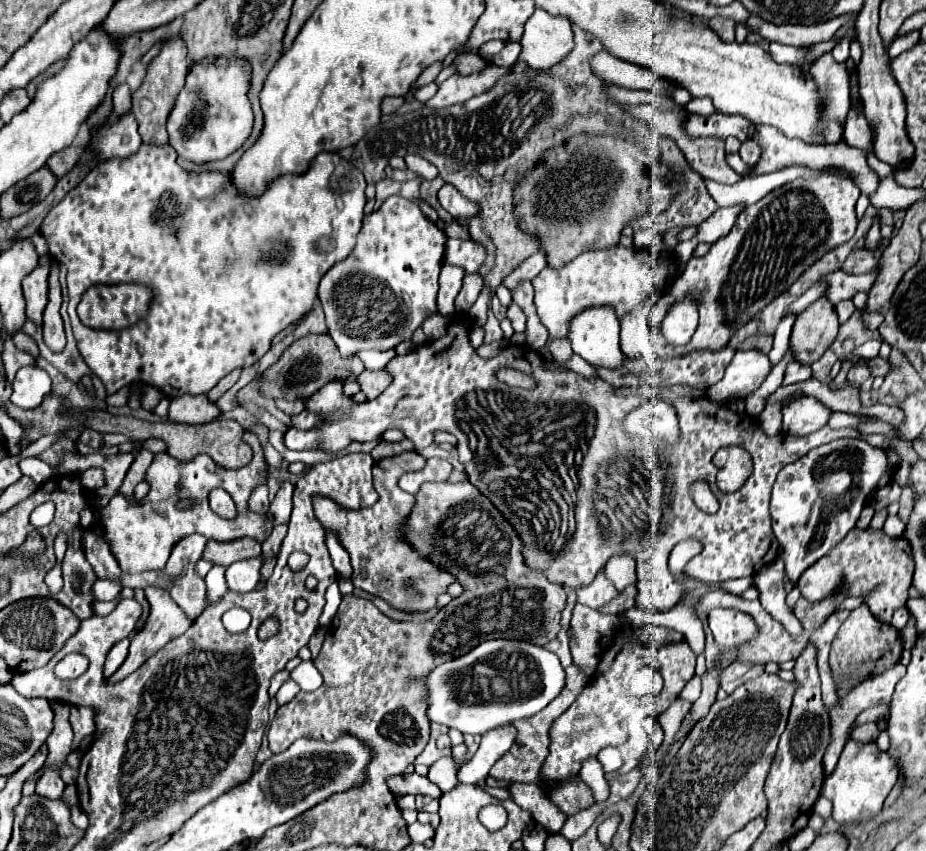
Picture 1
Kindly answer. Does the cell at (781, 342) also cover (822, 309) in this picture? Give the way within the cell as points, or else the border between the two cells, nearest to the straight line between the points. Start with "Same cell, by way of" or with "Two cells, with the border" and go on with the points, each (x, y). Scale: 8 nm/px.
Two cells, with the border (790, 347), (792, 327), (794, 327), (794, 323), (796, 322), (797, 317)

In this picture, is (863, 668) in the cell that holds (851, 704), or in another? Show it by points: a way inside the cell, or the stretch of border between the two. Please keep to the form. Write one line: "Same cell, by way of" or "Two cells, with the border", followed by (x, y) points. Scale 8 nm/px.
Two cells, with the border (858, 682), (864, 682), (872, 677), (881, 675), (888, 671), (888, 669), (893, 669), (894, 665), (899, 663)

